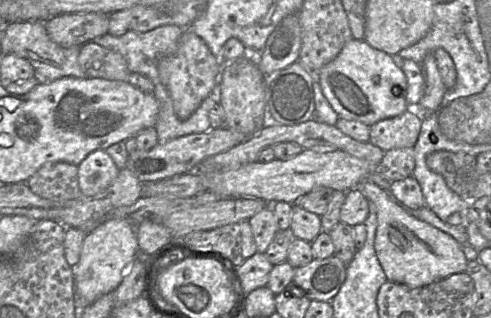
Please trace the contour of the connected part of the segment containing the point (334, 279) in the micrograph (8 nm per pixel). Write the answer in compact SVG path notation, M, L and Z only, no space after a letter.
M331 256L313 259L309 264L295 268L293 285L302 288L312 301L331 302L339 292L347 275L347 265Z

